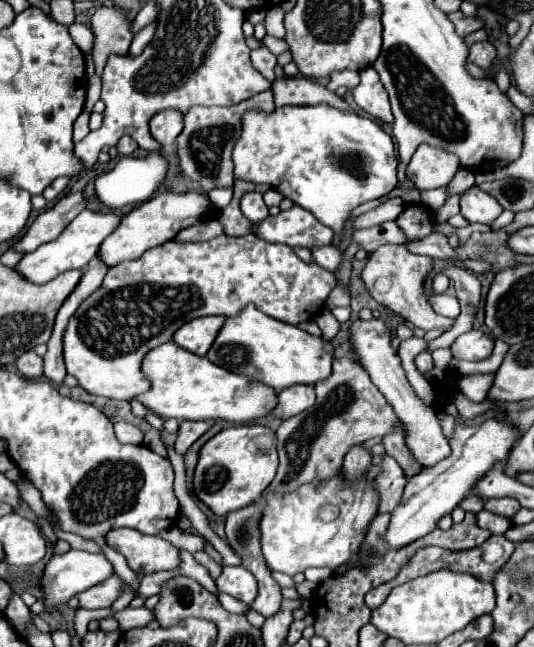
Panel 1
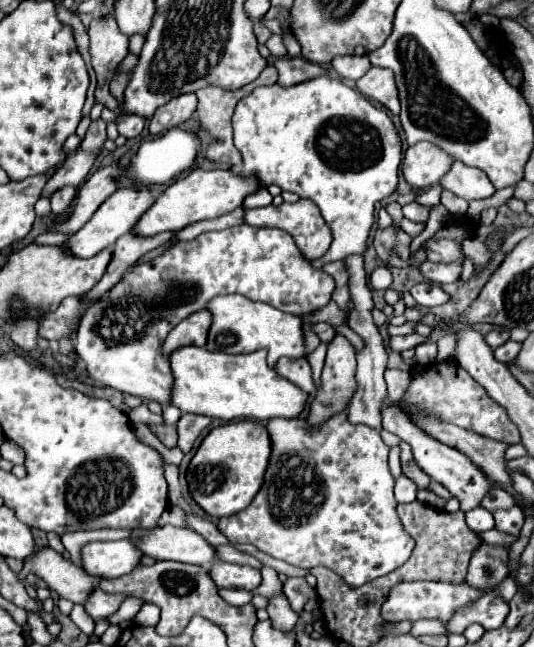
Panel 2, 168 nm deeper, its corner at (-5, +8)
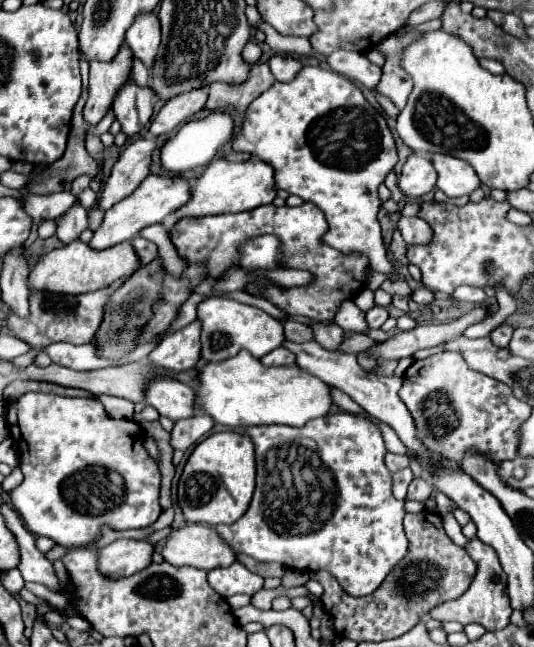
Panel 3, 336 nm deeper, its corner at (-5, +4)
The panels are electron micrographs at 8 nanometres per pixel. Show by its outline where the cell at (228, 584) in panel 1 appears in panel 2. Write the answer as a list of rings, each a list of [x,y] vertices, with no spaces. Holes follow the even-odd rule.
[[[214,561],[210,569],[210,577],[218,587],[234,587],[234,589],[246,589],[252,591],[260,585],[260,571],[246,565],[232,565]]]

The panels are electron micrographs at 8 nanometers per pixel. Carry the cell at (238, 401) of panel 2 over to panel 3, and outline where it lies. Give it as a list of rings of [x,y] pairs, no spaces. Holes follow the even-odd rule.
[[[242,351],[222,363],[200,363],[198,365],[198,391],[196,407],[214,417],[216,423],[228,427],[248,425],[290,425],[302,427],[310,419],[326,417],[334,407],[330,385],[304,373],[296,365],[286,367],[264,367],[260,359]]]

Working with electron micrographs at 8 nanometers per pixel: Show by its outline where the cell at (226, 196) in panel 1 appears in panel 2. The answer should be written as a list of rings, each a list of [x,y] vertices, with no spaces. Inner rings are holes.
[[[318,77],[316,81],[306,81],[292,89],[284,89],[278,83],[272,87],[256,87],[238,103],[232,123],[234,145],[244,159],[240,169],[244,179],[254,177],[264,187],[278,185],[282,191],[312,199],[320,207],[324,221],[332,229],[334,241],[324,257],[312,261],[316,269],[328,261],[338,261],[352,253],[362,255],[366,251],[366,239],[374,223],[374,205],[396,191],[398,167],[403,159],[400,135],[386,111],[374,107],[340,79]]]

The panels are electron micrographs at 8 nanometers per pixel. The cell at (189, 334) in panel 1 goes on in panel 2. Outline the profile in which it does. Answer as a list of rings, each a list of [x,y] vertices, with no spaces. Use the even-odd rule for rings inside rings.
[[[202,309],[198,313],[192,313],[184,321],[180,321],[166,337],[164,341],[164,355],[170,355],[174,349],[184,345],[196,345],[204,347],[208,339],[208,329],[212,325],[212,313],[208,309]]]

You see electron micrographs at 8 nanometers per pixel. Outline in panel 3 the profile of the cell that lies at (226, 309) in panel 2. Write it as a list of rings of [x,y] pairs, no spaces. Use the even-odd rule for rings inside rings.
[[[220,297],[204,299],[198,305],[196,319],[202,323],[202,351],[200,351],[200,355],[204,361],[212,361],[212,363],[218,361],[220,363],[228,357],[234,357],[240,349],[246,349],[254,357],[260,359],[264,353],[270,353],[272,349],[280,347],[284,341],[284,327],[278,319],[270,317],[262,309],[242,305],[232,299],[220,299]]]

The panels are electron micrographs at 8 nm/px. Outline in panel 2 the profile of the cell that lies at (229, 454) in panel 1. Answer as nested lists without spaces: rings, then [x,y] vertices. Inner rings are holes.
[[[232,421],[214,427],[200,443],[194,459],[188,467],[188,487],[194,501],[210,515],[224,517],[244,509],[260,491],[264,473],[272,455],[272,441],[266,425],[258,421]]]

